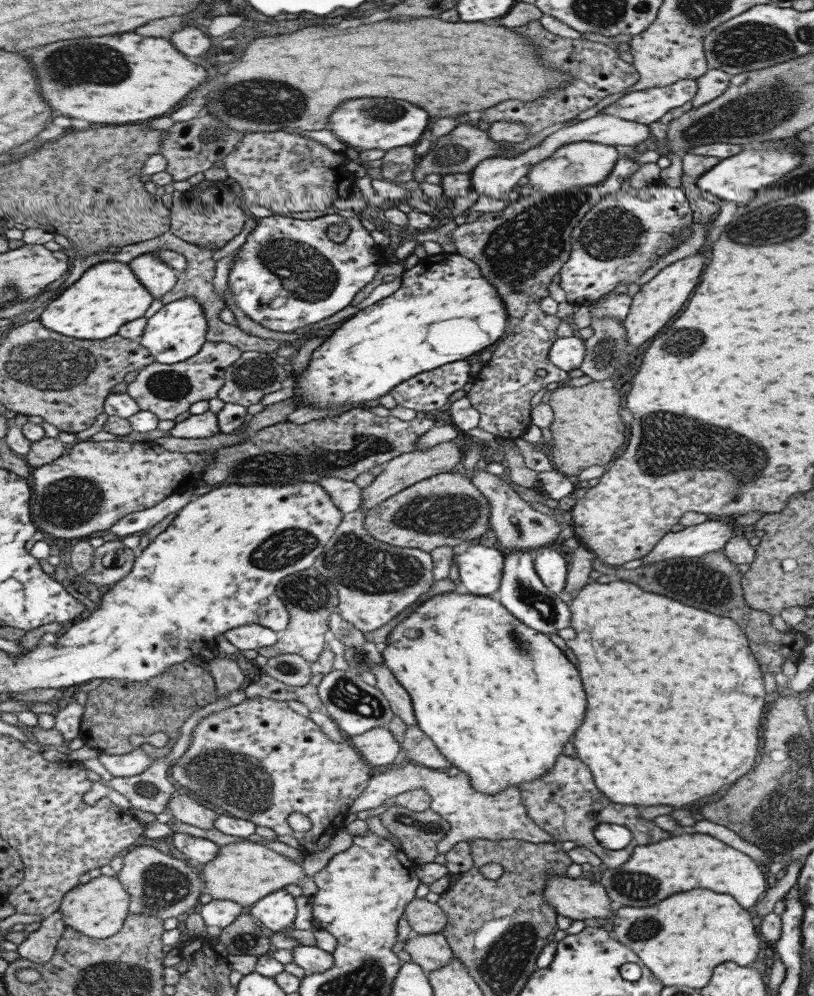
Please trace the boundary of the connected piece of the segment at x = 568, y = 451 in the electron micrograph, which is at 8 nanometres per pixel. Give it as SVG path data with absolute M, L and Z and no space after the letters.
M591 381L577 388L564 386L547 393L545 401L552 410L553 420L548 426L552 438L551 444L543 451L548 455L553 469L574 480L587 467L593 465L605 467L613 460L617 448L625 440L625 426L619 416L621 398L615 388L603 388L601 381Z

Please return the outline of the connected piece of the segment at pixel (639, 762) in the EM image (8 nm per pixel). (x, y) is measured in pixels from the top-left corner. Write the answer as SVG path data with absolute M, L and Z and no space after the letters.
M611 579L608 583L603 584L593 581L588 582L583 588L580 588L573 594L568 610L571 612L571 615L569 615L569 626L575 630L575 638L573 638L573 640L567 640L565 644L573 650L573 654L575 654L575 658L577 658L577 670L579 670L579 676L581 676L581 680L583 680L583 690L585 690L585 696L587 696L587 714L585 714L585 722L583 722L581 730L577 730L577 736L573 738L573 746L575 746L575 752L577 752L577 756L579 756L579 760L589 768L589 772L591 772L591 776L593 776L593 782L595 782L595 786L597 786L597 790L599 790L601 794L605 794L611 802L617 802L617 804L631 804L631 806L639 806L639 804L641 804L641 806L657 806L657 804L685 806L685 804L689 804L689 802L693 802L693 800L699 800L699 798L703 798L703 796L713 794L715 790L719 790L719 788L725 786L725 784L733 784L739 776L743 776L743 774L751 768L751 764L753 764L753 760L755 760L755 756L757 756L757 736L755 736L755 734L757 734L757 730L759 730L759 720L761 720L761 714L763 714L761 708L765 706L765 690L763 690L763 678L761 678L761 672L759 672L759 664L755 662L755 658L753 658L751 652L749 652L747 638L741 634L741 630L739 630L729 618L721 618L721 616L715 616L715 614L709 614L709 612L701 612L701 610L697 610L697 608L679 604L679 602L669 600L669 598L665 598L665 596L655 596L655 594L643 592L641 588L637 588L636 584L625 580L619 581L617 579Z

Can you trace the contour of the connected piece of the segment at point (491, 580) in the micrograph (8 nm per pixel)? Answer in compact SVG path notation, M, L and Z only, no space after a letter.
M466 544L453 553L452 562L457 566L461 589L479 596L488 596L497 590L503 571L503 551L497 547Z

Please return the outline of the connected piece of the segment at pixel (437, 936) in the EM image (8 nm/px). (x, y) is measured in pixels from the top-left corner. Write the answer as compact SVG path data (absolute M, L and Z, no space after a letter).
M441 933L412 934L408 939L403 950L409 955L410 960L426 973L445 966L454 958L449 944Z

